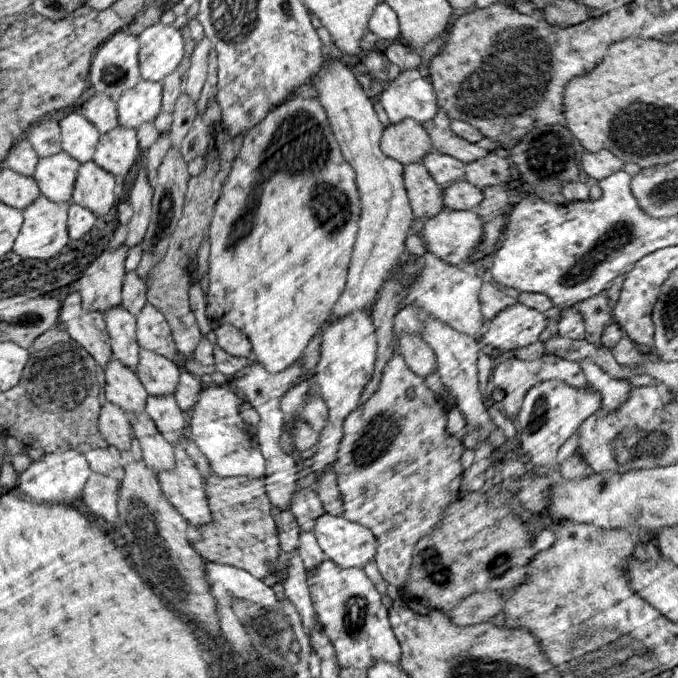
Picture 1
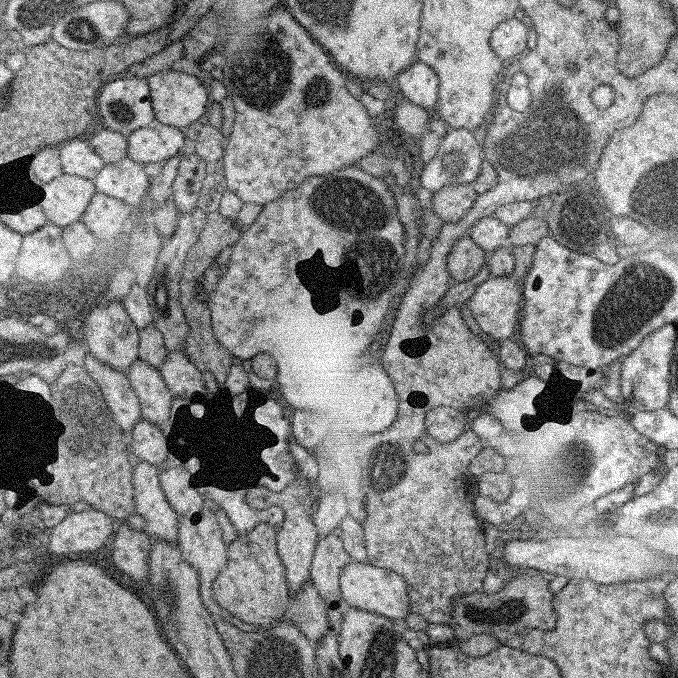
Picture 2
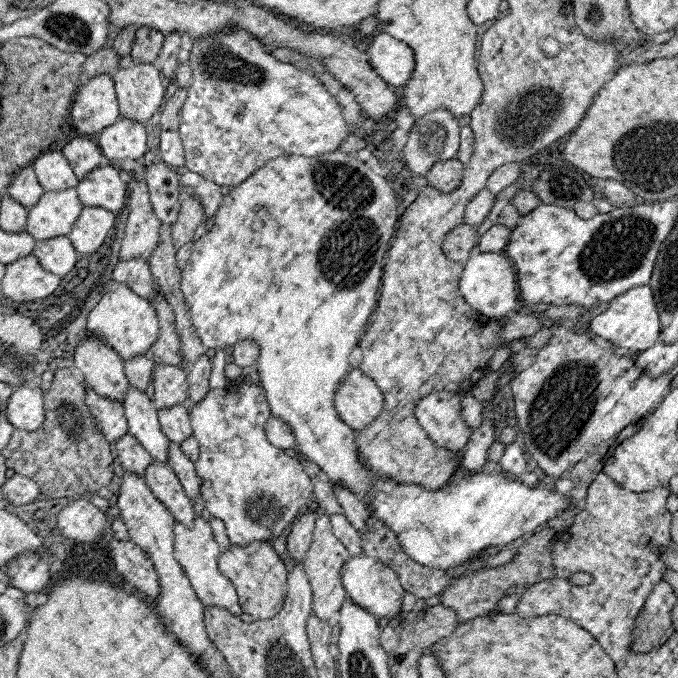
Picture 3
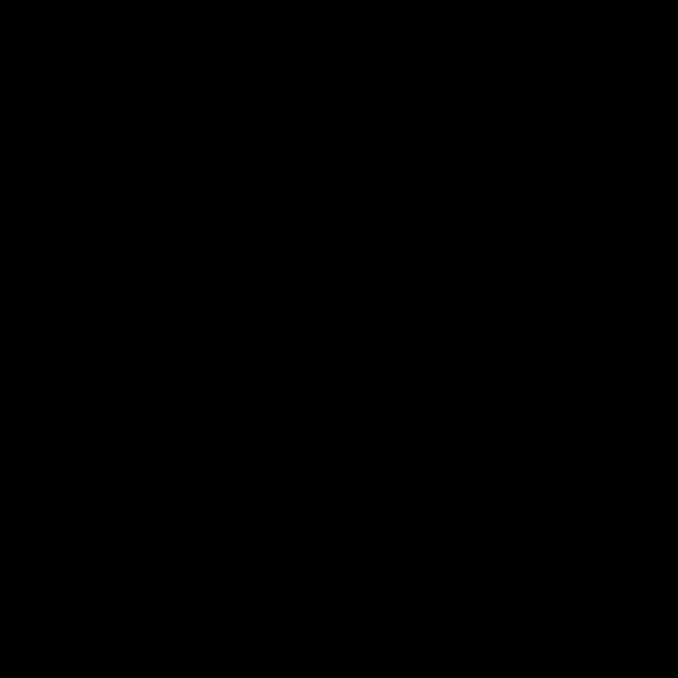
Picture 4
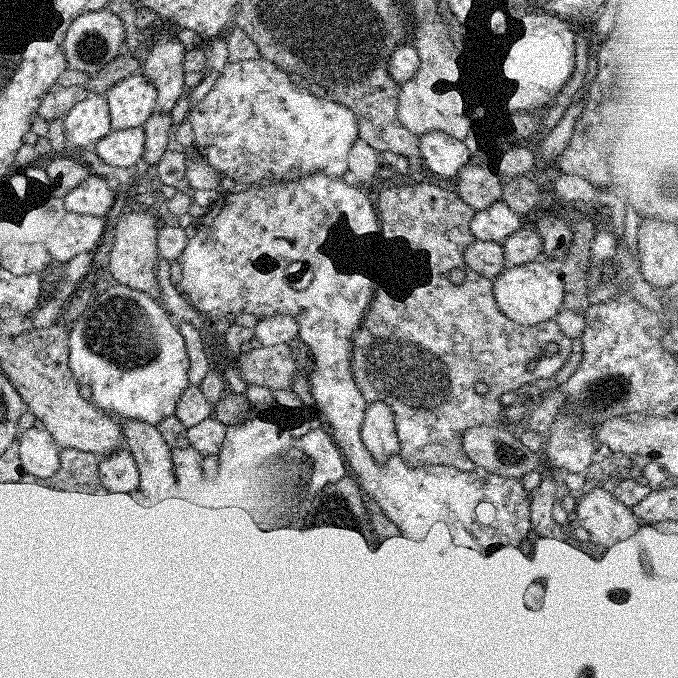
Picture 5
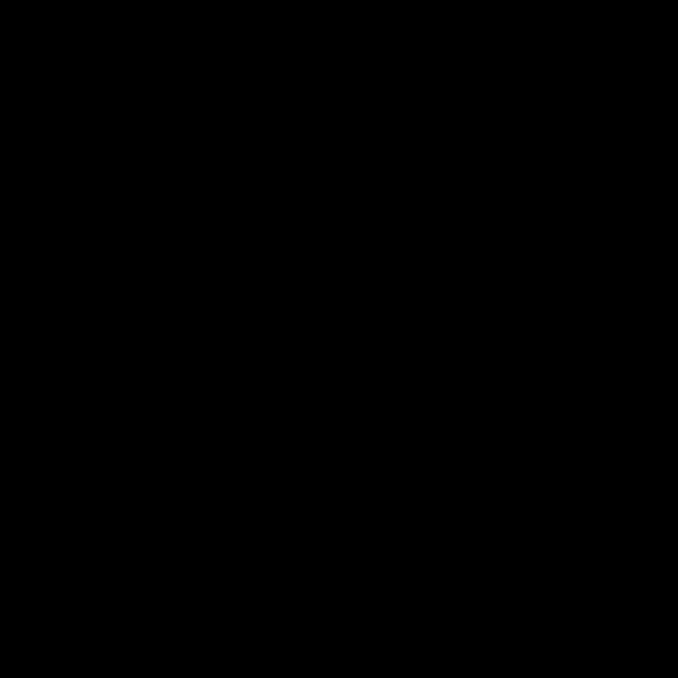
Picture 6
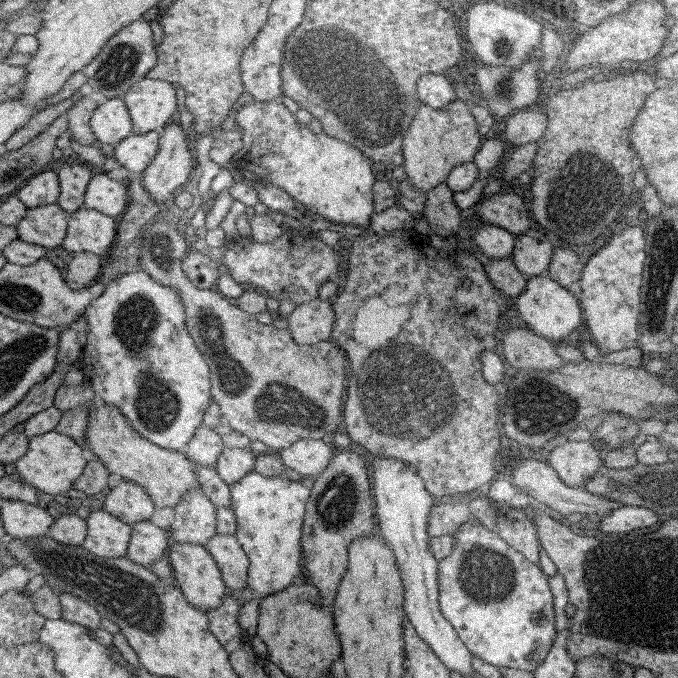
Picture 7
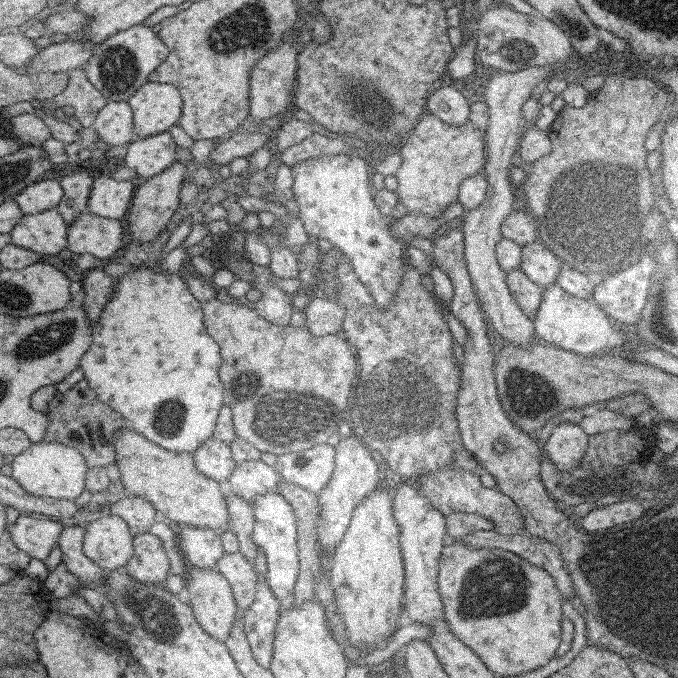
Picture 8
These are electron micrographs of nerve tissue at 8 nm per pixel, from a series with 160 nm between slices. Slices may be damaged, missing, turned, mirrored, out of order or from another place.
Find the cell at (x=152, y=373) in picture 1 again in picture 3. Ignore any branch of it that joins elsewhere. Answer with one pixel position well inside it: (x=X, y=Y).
(x=174, y=422)

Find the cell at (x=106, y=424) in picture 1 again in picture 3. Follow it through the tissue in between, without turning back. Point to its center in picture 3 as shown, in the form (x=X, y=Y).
(x=149, y=521)

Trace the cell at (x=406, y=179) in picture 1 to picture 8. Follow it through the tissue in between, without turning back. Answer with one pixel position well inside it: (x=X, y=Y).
(x=528, y=297)

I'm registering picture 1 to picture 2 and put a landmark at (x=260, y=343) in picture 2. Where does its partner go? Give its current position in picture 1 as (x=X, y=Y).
(x=231, y=326)

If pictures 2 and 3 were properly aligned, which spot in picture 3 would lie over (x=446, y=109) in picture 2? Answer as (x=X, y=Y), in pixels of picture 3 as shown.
(x=422, y=78)

